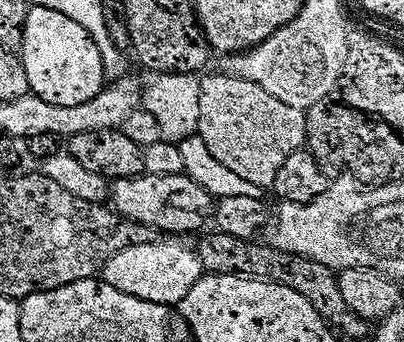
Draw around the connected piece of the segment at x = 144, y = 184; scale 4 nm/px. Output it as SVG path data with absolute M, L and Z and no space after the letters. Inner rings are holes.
M146 172L138 178L120 178L110 187L109 198L121 218L153 228L163 236L183 236L206 231L215 217L216 199L186 173L177 176L153 176ZM198 230L203 230L199 231Z

